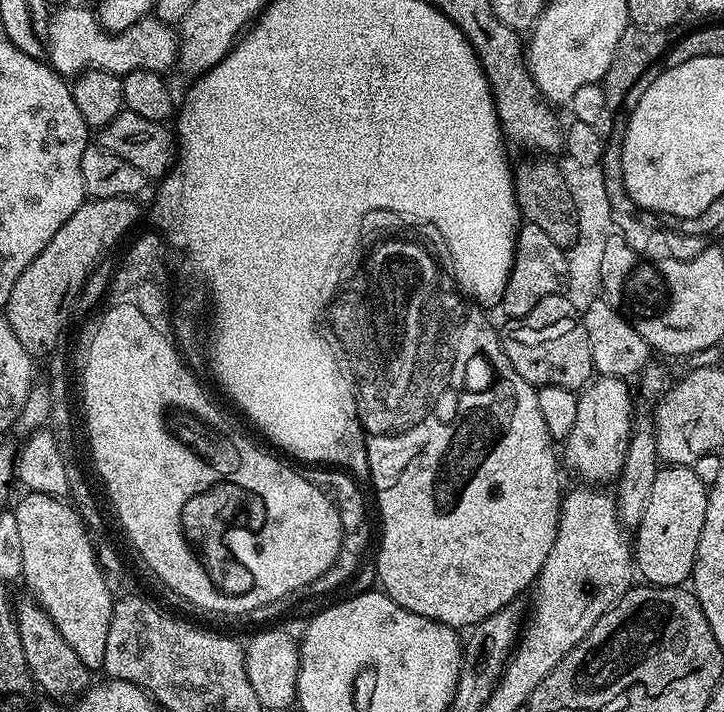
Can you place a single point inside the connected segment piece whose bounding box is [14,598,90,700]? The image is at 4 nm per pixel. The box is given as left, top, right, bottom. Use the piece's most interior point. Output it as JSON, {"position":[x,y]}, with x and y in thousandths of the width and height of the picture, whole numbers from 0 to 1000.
{"position":[76,938]}

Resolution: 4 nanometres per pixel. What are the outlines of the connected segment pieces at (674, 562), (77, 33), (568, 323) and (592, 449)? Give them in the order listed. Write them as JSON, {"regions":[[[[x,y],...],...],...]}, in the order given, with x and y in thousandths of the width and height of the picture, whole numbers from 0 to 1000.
{"regions":[[[[917,654],[907,663],[892,722],[887,722],[887,733],[876,744],[876,792],[896,822],[938,826],[954,810],[977,709],[978,685],[964,677],[964,666],[954,654]]],[[[88,11],[84,17],[73,15],[66,29],[66,76],[65,83],[73,96],[90,110],[104,110],[124,96],[142,101],[155,101],[163,108],[171,108],[175,101],[200,96],[209,101],[231,103],[231,96],[244,88],[246,51],[233,35],[214,25],[200,25],[173,45],[148,45],[133,29],[131,15],[123,11]]],[[[783,414],[749,419],[732,441],[702,449],[693,461],[696,496],[721,531],[738,542],[776,542],[801,548],[819,532],[820,518],[815,497],[815,475],[809,469],[802,440],[787,430]]],[[[829,528],[819,532],[800,552],[798,588],[793,604],[787,604],[785,617],[776,629],[776,640],[802,669],[802,676],[818,683],[834,683],[849,676],[865,649],[867,617],[876,605],[873,596],[873,556],[860,532],[854,528]]]]}

